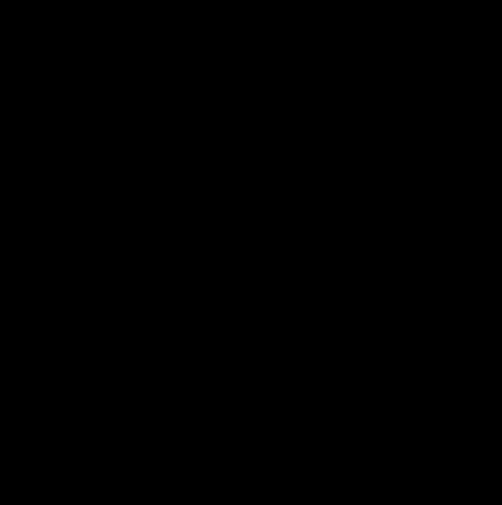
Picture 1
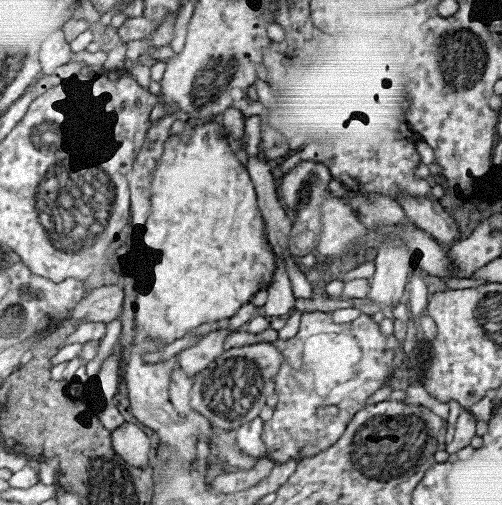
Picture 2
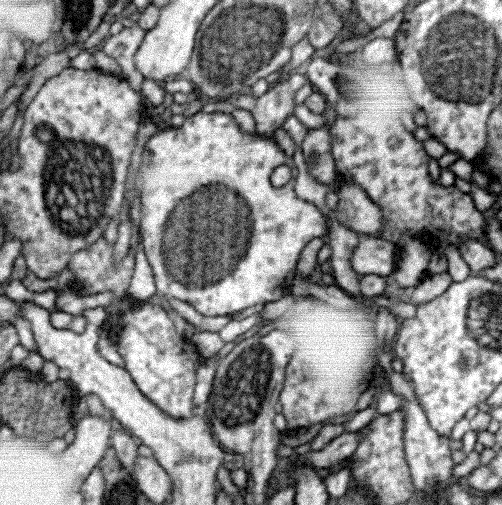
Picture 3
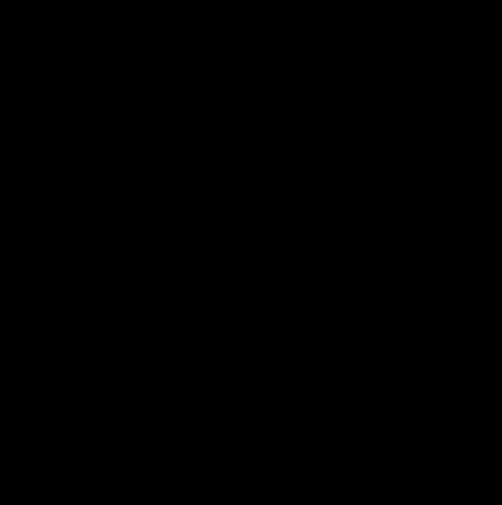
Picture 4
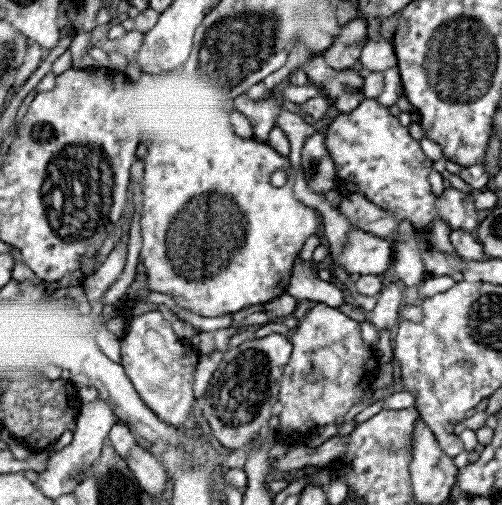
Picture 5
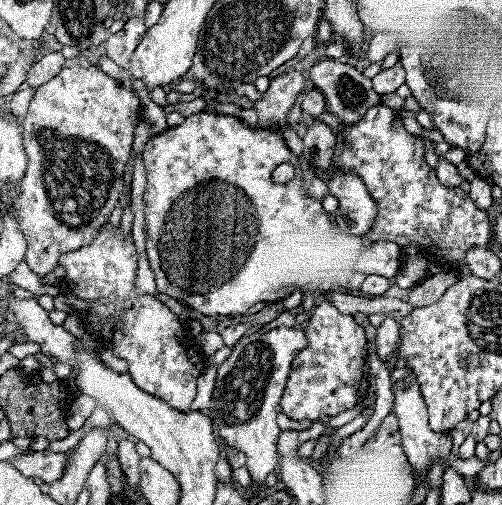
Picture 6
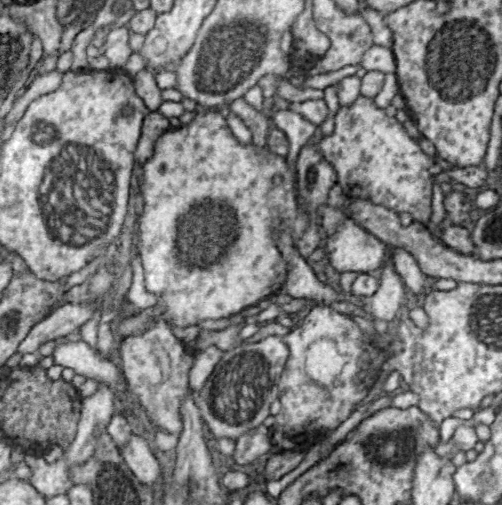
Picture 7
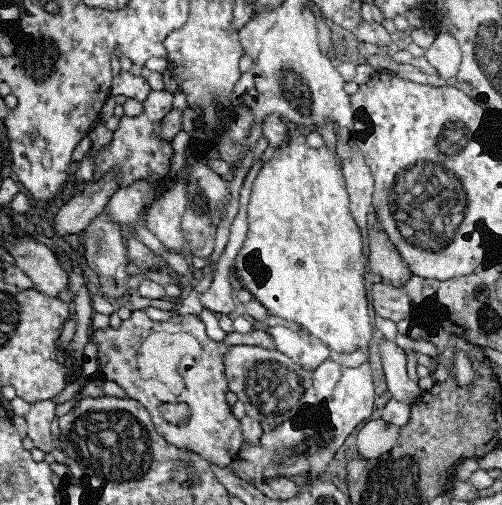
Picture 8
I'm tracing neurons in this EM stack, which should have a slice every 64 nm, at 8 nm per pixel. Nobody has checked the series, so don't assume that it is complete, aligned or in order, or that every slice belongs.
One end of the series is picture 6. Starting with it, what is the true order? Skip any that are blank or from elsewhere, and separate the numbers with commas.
6, 3, 5, 7, 2, 8

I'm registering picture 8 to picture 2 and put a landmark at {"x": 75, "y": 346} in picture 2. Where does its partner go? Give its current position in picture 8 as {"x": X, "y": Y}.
{"x": 426, "y": 346}

